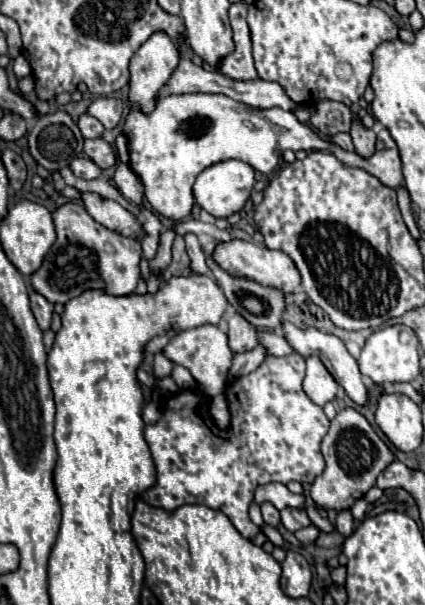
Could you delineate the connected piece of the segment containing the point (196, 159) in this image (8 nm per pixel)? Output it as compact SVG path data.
M170 94L158 100L158 106L150 114L132 110L126 116L124 134L130 146L132 170L146 184L146 200L150 206L168 218L170 222L180 222L190 216L194 208L194 180L196 176L216 162L238 158L250 164L262 174L270 174L284 150L330 150L346 166L358 166L376 176L384 186L394 190L404 186L402 166L398 150L380 150L370 160L362 160L354 152L346 152L336 144L320 138L312 128L300 124L292 112L282 108L258 110L242 102L236 102L222 94Z

